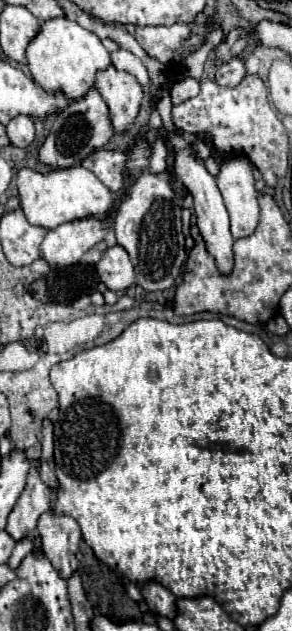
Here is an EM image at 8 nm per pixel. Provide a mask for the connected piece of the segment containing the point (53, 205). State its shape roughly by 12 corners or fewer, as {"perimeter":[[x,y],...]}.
{"perimeter":[[86,168],[18,172],[20,204],[46,230],[106,220],[112,192]]}

